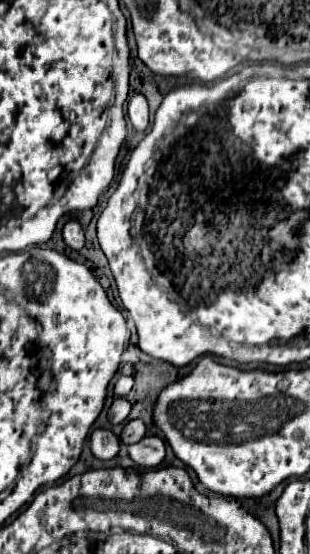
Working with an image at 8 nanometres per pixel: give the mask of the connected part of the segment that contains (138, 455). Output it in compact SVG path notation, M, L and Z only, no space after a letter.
M144 436L140 442L128 446L130 458L144 468L156 468L166 456L166 444L158 436Z

